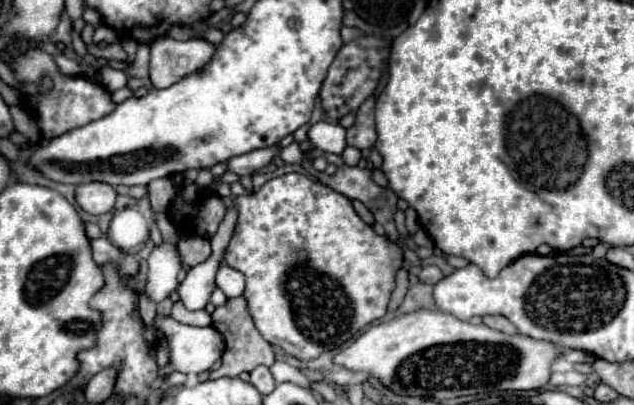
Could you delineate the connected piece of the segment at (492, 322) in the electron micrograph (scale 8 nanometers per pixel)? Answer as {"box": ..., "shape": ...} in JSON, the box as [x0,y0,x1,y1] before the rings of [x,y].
{"box":[482,315,518,333],"shape":[[[486,315],[482,321],[484,321],[488,327],[500,329],[500,331],[504,331],[504,333],[516,333],[516,331],[518,331],[518,329],[516,329],[506,317],[502,317],[502,315]]]}

